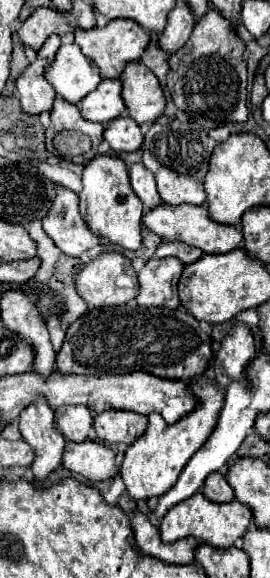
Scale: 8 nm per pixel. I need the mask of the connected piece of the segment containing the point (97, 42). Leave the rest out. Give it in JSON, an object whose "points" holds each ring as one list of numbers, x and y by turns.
{"points":[[112,20,104,28,92,28,92,30,76,28,74,36,76,36,74,42,80,46,82,54,88,60,96,62,102,78,120,78,120,74,128,62,140,60,144,48,148,46,148,40,150,40,148,34,134,20]]}

